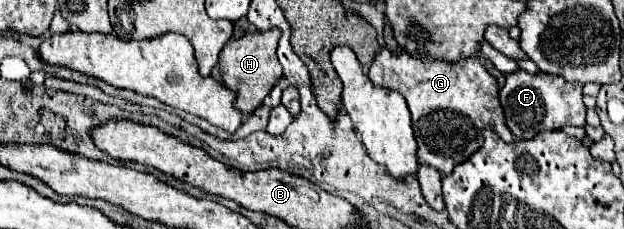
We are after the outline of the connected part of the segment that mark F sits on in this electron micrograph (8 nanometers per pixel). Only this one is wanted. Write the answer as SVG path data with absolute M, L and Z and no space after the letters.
M516 71L506 75L506 85L500 89L500 103L506 115L506 125L516 139L532 139L540 131L554 131L564 125L586 123L586 107L582 103L582 83L564 81L560 75Z

